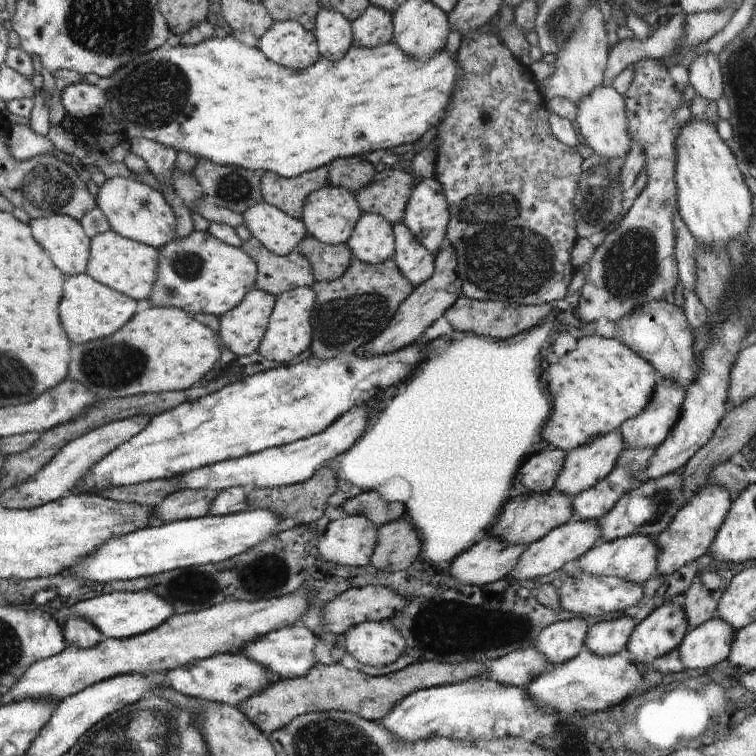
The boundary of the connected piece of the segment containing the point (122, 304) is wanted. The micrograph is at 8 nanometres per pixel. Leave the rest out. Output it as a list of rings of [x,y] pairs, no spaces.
[[[84,273],[66,278],[59,304],[59,317],[71,344],[78,346],[90,340],[111,336],[136,314],[137,308],[138,304],[130,296],[104,286]]]

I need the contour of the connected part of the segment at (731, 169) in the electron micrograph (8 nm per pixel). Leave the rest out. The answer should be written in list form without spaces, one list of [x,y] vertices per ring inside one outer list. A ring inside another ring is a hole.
[[[692,118],[680,128],[676,138],[675,173],[677,210],[697,244],[706,248],[727,247],[734,238],[738,238],[750,228],[752,214],[755,212],[752,207],[753,194],[744,183],[744,178],[738,169],[738,162],[727,142],[724,142],[718,134],[716,125]]]

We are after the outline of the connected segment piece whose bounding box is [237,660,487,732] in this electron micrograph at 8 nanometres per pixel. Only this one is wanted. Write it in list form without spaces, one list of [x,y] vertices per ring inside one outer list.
[[[424,660],[410,663],[396,672],[372,677],[364,672],[346,669],[342,664],[318,664],[306,674],[295,679],[280,679],[244,700],[237,707],[242,714],[262,732],[272,732],[286,726],[293,718],[310,712],[342,711],[350,712],[372,722],[379,722],[390,714],[390,710],[412,692],[430,687],[463,683],[478,679],[486,674],[487,664],[466,660],[466,662],[434,662]]]

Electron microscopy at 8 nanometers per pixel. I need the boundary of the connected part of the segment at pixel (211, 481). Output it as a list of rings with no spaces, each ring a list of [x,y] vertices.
[[[370,401],[362,406],[356,406],[352,410],[342,414],[338,420],[335,420],[326,430],[318,434],[306,437],[305,439],[297,440],[293,443],[288,443],[279,447],[265,448],[263,451],[235,458],[234,460],[225,460],[217,462],[192,472],[186,472],[179,477],[172,479],[178,480],[180,489],[196,489],[202,488],[220,492],[230,487],[244,488],[272,488],[284,485],[292,485],[308,480],[314,472],[320,468],[326,460],[332,460],[339,454],[344,454],[350,450],[367,429],[367,423],[370,420]]]

